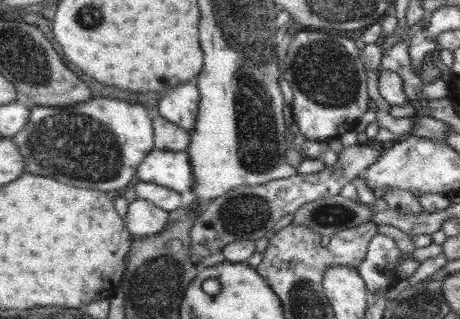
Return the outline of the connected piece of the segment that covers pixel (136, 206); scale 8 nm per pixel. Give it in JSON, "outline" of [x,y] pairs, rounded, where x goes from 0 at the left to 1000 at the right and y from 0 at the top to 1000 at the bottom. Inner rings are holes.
{"outline":[[[296,624],[278,639],[270,699],[285,737],[302,746],[341,740],[365,702],[363,658],[343,652],[330,633]]]}

